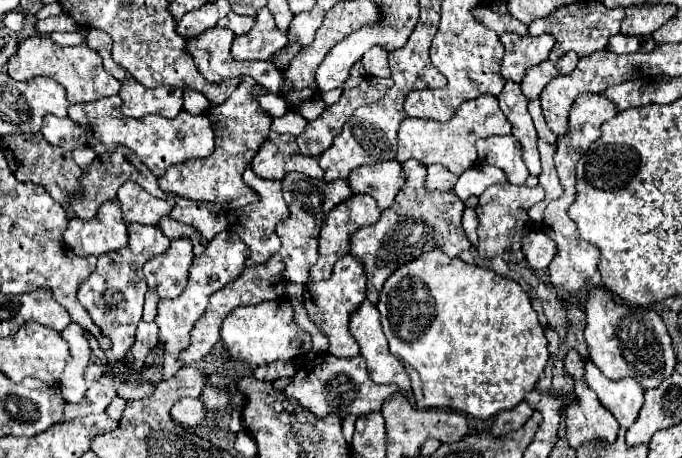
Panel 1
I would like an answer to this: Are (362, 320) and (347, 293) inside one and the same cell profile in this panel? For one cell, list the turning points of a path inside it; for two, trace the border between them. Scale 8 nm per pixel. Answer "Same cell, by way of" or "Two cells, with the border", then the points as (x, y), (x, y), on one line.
Two cells, with the border (360, 355), (359, 344), (350, 334), (349, 325), (352, 316), (359, 310), (362, 302), (367, 299)

